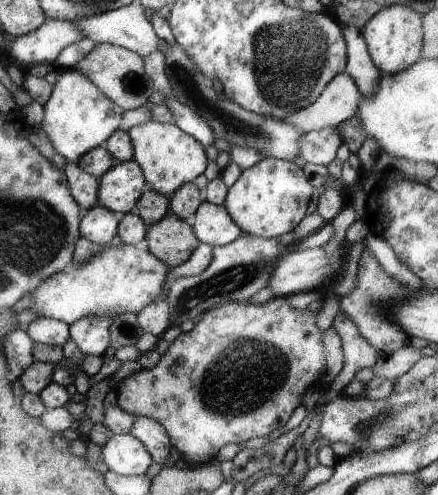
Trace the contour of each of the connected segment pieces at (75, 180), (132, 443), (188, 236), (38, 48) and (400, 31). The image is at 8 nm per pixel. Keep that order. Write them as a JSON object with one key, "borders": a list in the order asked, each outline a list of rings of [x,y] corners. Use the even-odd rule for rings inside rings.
{"borders":[[[[68,161],[64,170],[68,178],[69,189],[81,208],[87,211],[96,206],[96,202],[100,202],[100,196],[96,196],[96,190],[100,189],[94,175],[83,170],[76,162]]],[[[129,434],[114,435],[101,448],[104,464],[116,474],[145,475],[153,461],[146,446]]],[[[170,212],[149,226],[145,239],[148,250],[162,259],[170,269],[184,264],[198,248],[196,232],[192,232],[184,220]]],[[[46,19],[36,32],[14,37],[8,44],[8,54],[14,60],[28,66],[40,63],[54,64],[66,46],[80,42],[83,38],[86,36],[80,34],[73,21]]],[[[392,5],[383,8],[380,13],[370,18],[369,24],[360,31],[372,62],[384,74],[398,74],[402,70],[409,69],[420,58],[422,22],[420,13],[409,6]]]]}

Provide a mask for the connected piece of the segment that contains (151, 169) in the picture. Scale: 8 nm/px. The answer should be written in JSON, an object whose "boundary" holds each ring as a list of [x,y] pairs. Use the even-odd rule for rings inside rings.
{"boundary":[[[150,121],[133,126],[127,133],[133,144],[133,160],[139,163],[144,171],[147,189],[152,189],[168,199],[178,188],[192,183],[194,178],[198,178],[206,170],[208,160],[202,143],[175,124]]]}

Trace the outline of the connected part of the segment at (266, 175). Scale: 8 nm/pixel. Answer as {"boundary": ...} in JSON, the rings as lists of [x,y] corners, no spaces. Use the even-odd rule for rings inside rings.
{"boundary":[[[263,158],[258,164],[243,169],[238,180],[228,189],[223,205],[234,222],[242,227],[243,233],[279,239],[302,222],[314,190],[302,168],[294,161]]]}

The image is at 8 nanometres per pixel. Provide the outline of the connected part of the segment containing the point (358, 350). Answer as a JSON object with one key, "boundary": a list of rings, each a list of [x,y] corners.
{"boundary":[[[344,310],[338,311],[332,326],[340,336],[342,353],[344,354],[344,368],[330,384],[328,398],[344,395],[344,388],[354,379],[354,374],[362,368],[373,367],[378,360],[376,349],[358,332],[356,324],[346,316]]]}

